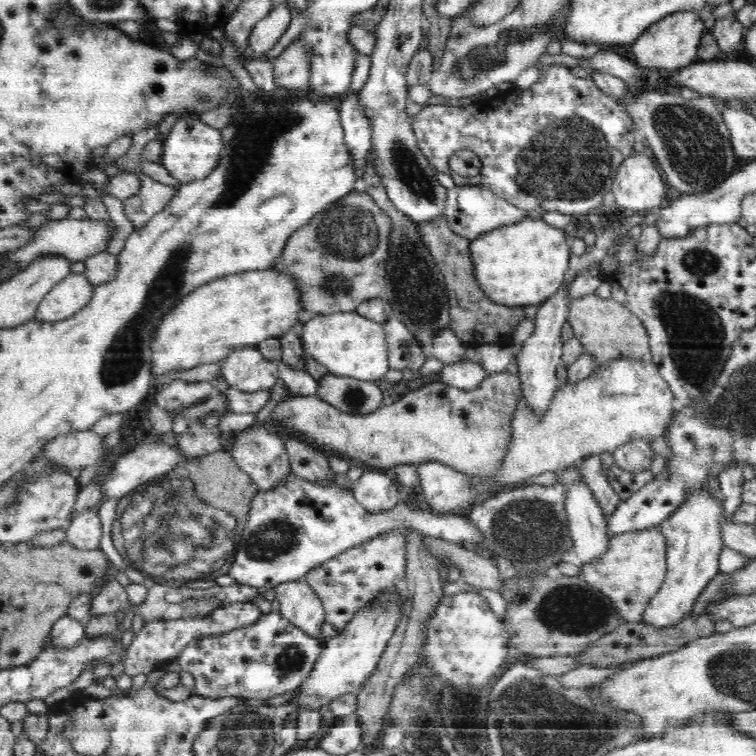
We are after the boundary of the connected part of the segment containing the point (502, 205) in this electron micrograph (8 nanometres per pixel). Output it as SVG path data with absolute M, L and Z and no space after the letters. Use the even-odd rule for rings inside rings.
M454 185L448 189L446 208L443 209L443 218L446 219L450 230L454 234L473 241L480 235L494 231L498 227L506 227L528 217L527 211L510 204L510 202L496 196L490 189L475 187L474 185Z

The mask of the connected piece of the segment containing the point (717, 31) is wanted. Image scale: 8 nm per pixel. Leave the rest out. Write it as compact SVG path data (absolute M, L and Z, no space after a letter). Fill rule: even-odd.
M733 11L725 18L716 20L711 33L720 49L716 58L718 61L725 61L728 56L740 56L745 31L742 24L736 19L736 12Z

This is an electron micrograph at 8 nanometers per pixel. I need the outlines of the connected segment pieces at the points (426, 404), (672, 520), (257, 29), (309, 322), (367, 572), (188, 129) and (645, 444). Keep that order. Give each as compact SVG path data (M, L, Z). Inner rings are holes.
M503 372L489 375L478 388L464 391L444 384L441 380L418 388L397 403L382 406L364 415L340 412L333 405L326 403L318 396L286 396L286 402L276 406L272 418L286 430L302 434L308 444L318 444L324 450L334 450L338 456L358 458L364 466L372 466L372 470L393 468L401 464L417 464L437 460L465 472L469 476L494 476L502 458L506 454L506 440L511 440L510 412L514 412L514 404L523 398L521 380L516 374Z
M706 489L706 492L694 492L680 510L658 524L657 528L668 540L665 554L667 573L642 614L643 622L658 628L674 627L692 615L698 595L704 592L719 571L719 556L725 547L721 533L722 522L726 518L723 513L723 498Z
M286 2L277 4L262 20L258 20L252 32L247 36L250 48L268 52L288 29L294 12Z
M355 310L306 317L298 334L306 352L336 376L375 381L382 379L390 370L383 324L368 320Z
M400 529L381 532L373 539L346 550L337 558L326 560L303 578L316 591L325 612L325 622L332 624L336 634L345 630L349 620L373 600L377 592L396 585L405 577L405 533Z
M179 116L170 132L163 142L162 158L159 162L180 183L192 183L198 179L204 179L219 164L219 158L223 157L221 152L224 140L221 132L202 122L197 116Z
M638 438L613 450L614 464L624 470L638 472L650 469L655 454L648 440Z

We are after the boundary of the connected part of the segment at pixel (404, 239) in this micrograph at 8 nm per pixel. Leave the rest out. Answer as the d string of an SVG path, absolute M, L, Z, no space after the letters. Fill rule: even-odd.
M371 153L368 164L364 167L363 177L356 181L354 190L369 194L392 223L386 259L386 288L380 297L391 304L393 315L406 325L415 340L421 343L422 349L431 353L432 338L449 324L450 305L446 281L440 267L430 256L428 247L422 243L420 231L416 229L417 223L392 203L382 177L376 175L373 164Z

